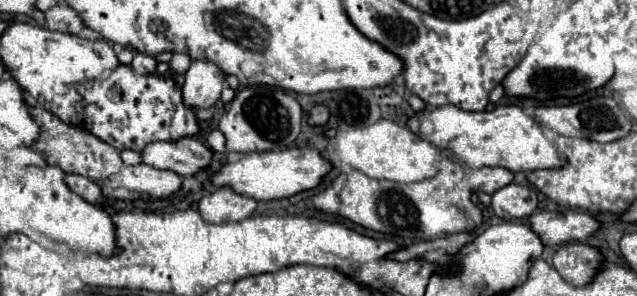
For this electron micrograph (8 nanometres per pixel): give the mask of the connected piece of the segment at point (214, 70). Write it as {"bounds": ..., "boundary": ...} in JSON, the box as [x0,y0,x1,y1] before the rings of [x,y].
{"bounds":[182,61,224,109],"boundary":[[[192,61],[182,85],[182,101],[190,109],[210,109],[220,99],[222,87],[224,73],[214,63]]]}

